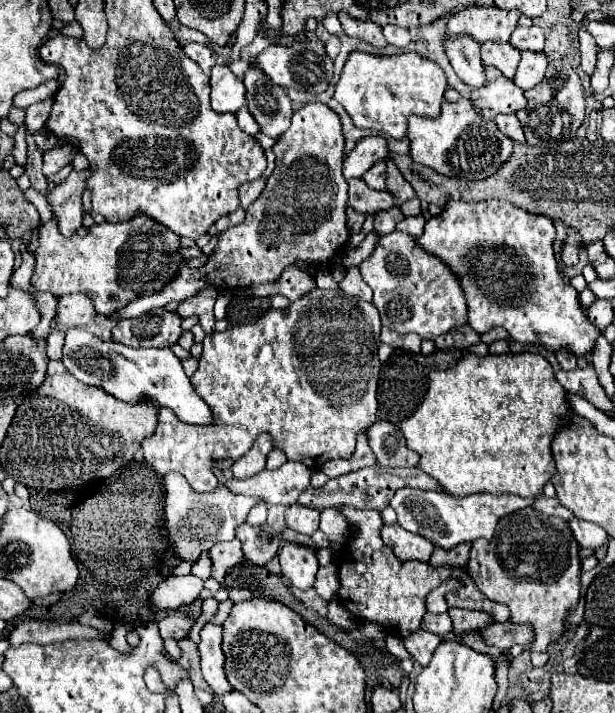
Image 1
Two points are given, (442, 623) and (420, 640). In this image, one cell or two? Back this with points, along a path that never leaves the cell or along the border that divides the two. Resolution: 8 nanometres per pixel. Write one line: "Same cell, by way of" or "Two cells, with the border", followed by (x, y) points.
Two cells, with the border (421, 627), (424, 630), (426, 630), (426, 632), (433, 632), (434, 634), (438, 634), (438, 636), (442, 637)

